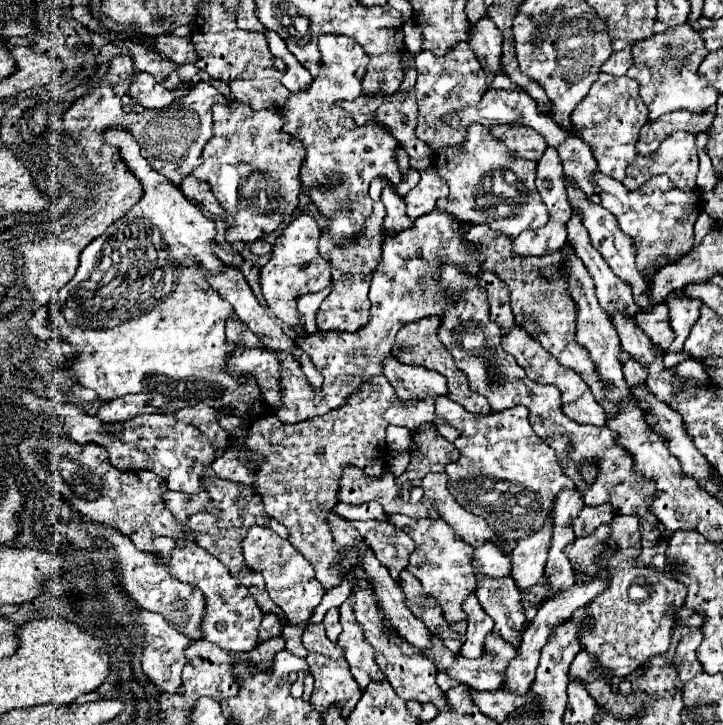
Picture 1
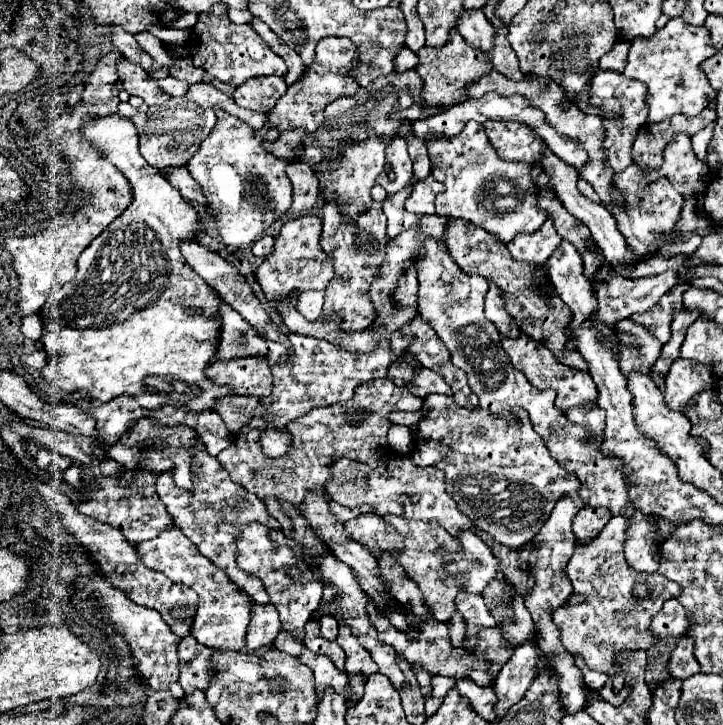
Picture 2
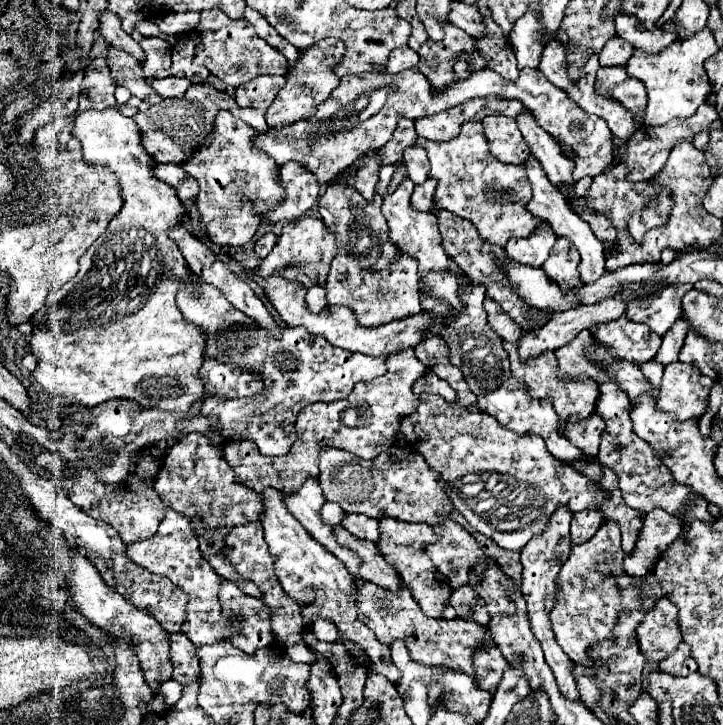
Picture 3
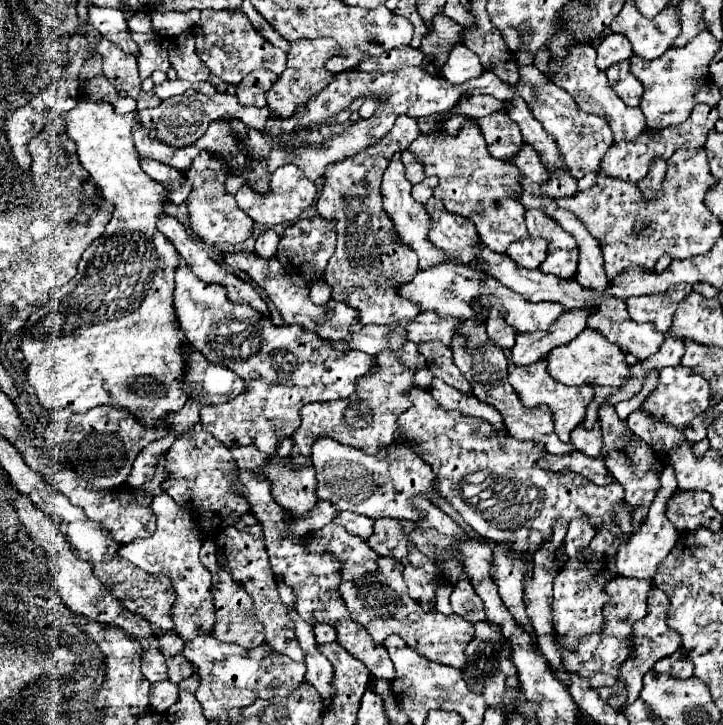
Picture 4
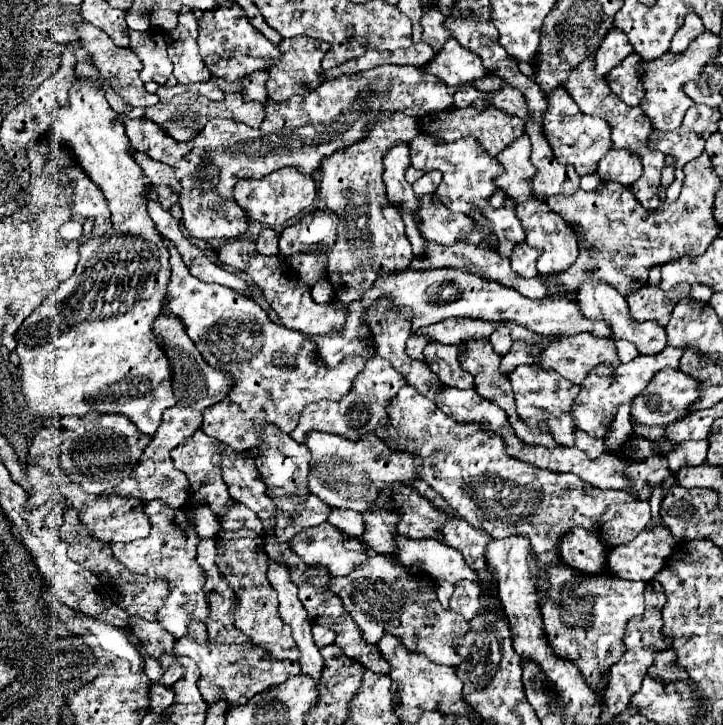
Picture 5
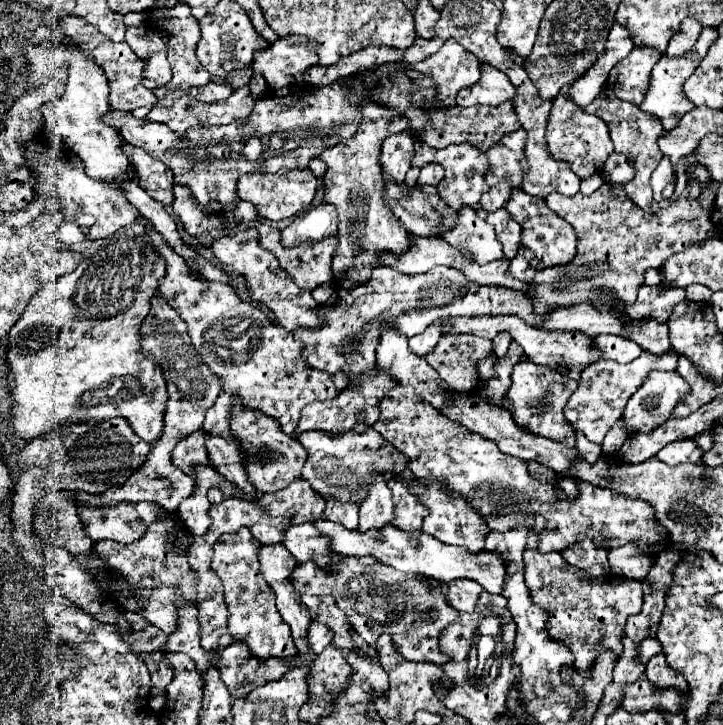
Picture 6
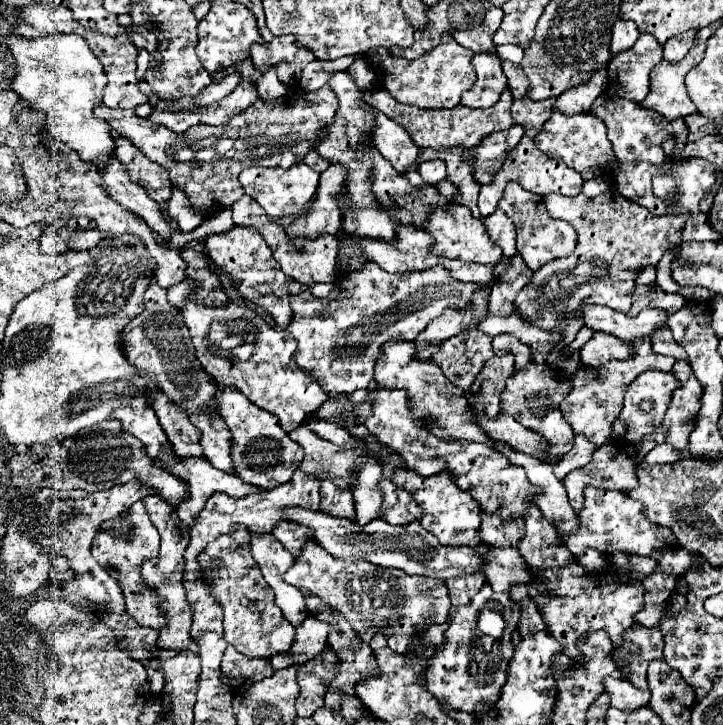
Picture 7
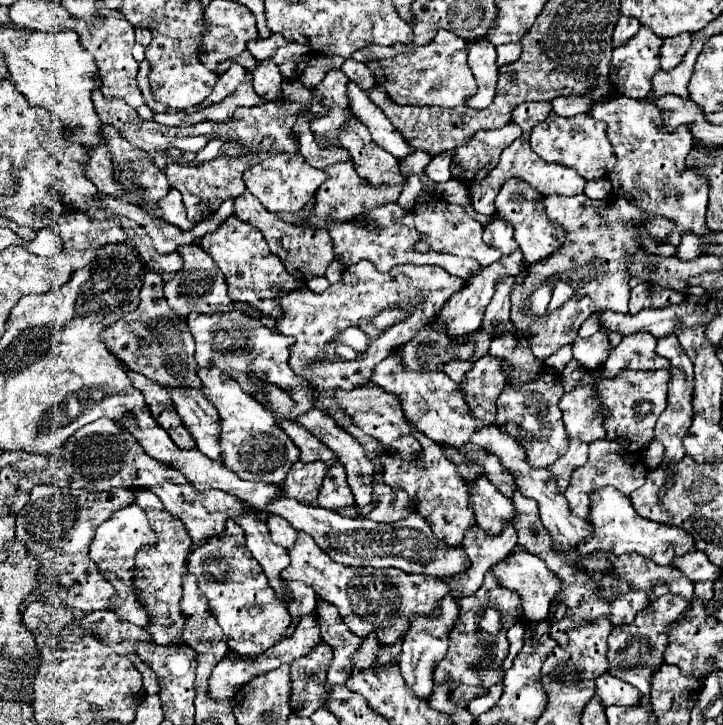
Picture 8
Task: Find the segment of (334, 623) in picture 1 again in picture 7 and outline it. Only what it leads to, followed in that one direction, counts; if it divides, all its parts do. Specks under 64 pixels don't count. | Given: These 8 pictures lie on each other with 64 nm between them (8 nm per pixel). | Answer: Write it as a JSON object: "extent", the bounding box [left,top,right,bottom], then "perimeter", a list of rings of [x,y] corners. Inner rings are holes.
{"extent":[292,614,328,662],"perimeter":[[[312,614],[306,616],[304,624],[296,628],[296,638],[292,644],[296,656],[292,656],[292,660],[304,662],[314,658],[320,650],[326,648],[326,636],[328,636],[328,624],[316,620]]]}

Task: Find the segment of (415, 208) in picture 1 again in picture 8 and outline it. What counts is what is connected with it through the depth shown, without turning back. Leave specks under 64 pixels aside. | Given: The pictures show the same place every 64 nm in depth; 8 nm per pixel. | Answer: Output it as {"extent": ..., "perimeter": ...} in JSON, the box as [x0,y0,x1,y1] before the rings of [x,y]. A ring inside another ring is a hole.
{"extent":[424,152,452,182],"perimeter":[[[440,152],[438,156],[432,158],[432,162],[428,164],[428,168],[424,170],[426,176],[434,182],[448,182],[452,178],[450,174],[450,164],[452,164],[452,152]]]}

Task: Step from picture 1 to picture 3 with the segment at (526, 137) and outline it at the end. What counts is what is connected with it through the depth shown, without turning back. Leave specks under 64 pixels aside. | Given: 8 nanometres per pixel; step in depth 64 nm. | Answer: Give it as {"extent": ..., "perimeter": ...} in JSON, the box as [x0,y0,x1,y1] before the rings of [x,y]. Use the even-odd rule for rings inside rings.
{"extent":[482,116,530,164],"perimeter":[[[488,116],[482,120],[482,126],[490,144],[490,154],[500,162],[522,164],[530,156],[530,148],[514,120]]]}

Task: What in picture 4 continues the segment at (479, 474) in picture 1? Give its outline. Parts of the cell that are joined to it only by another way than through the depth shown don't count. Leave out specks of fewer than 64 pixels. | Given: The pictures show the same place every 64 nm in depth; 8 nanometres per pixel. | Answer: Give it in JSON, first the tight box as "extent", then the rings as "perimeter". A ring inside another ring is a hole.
{"extent":[396,388,648,552],"perimeter":[[[412,388],[408,392],[408,400],[412,400],[412,408],[408,408],[406,412],[400,414],[398,418],[398,426],[396,426],[396,444],[404,444],[408,448],[412,448],[420,458],[424,458],[424,462],[432,468],[432,472],[436,472],[436,484],[440,484],[440,496],[444,496],[464,518],[466,524],[470,524],[470,528],[474,532],[478,532],[482,538],[488,538],[496,544],[506,542],[512,544],[512,548],[516,550],[530,550],[536,552],[538,548],[542,548],[544,542],[548,542],[552,538],[552,524],[556,524],[556,520],[576,520],[576,518],[586,518],[594,530],[600,532],[600,528],[608,528],[608,532],[616,532],[616,540],[626,542],[636,528],[640,528],[640,522],[644,520],[644,516],[648,516],[648,508],[628,508],[624,504],[624,488],[620,488],[620,484],[610,484],[610,486],[596,486],[588,480],[584,480],[584,476],[578,476],[576,472],[552,472],[552,470],[542,470],[536,460],[544,454],[542,444],[534,444],[534,442],[520,442],[512,436],[508,436],[506,432],[498,432],[494,430],[488,422],[480,420],[480,418],[470,418],[470,416],[462,416],[460,412],[448,412],[444,408],[440,408],[440,404],[436,404],[436,400],[430,396],[430,392],[424,392],[420,388]],[[480,470],[488,470],[488,474],[494,476],[494,506],[490,506],[488,510],[480,510],[480,496],[474,498],[466,498],[464,496],[464,482],[468,474],[480,472]],[[616,504],[624,506],[626,510],[630,510],[632,514],[632,534],[624,534],[622,528],[614,522],[614,510]]]}

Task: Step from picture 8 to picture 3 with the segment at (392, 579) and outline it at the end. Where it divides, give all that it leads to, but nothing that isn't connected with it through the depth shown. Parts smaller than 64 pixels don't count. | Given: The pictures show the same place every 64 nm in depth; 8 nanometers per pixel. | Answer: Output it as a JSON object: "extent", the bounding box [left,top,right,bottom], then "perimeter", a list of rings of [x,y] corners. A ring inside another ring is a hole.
{"extent":[352,582,486,676],"perimeter":[[[358,582],[358,590],[354,594],[352,604],[356,604],[360,618],[364,620],[364,624],[368,624],[368,628],[376,634],[376,640],[380,640],[382,644],[390,644],[392,640],[400,638],[410,650],[412,658],[420,664],[462,670],[470,676],[474,674],[472,652],[474,648],[478,648],[480,640],[484,638],[484,630],[486,630],[484,626],[462,620],[462,618],[436,620],[436,618],[424,616],[416,600],[410,596],[410,590],[404,588],[404,584],[400,584],[400,592],[388,592],[388,590],[382,590],[378,584]]]}

